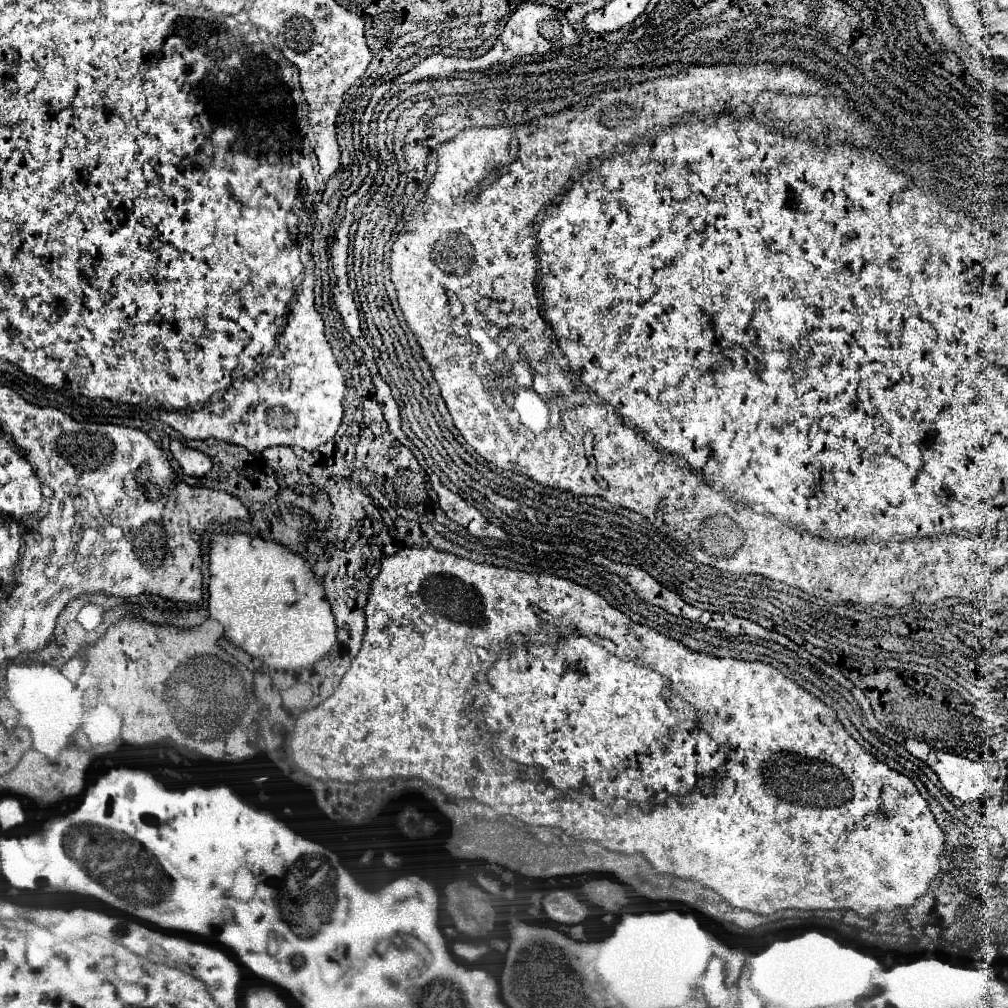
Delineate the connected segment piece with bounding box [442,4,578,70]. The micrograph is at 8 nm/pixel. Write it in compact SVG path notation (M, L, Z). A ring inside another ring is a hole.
M530 4L530 6L524 6L524 8L518 8L516 14L510 18L510 22L506 22L506 28L504 32L500 34L500 38L496 40L496 44L492 46L492 49L488 50L484 56L480 58L474 58L474 60L468 60L468 58L461 57L450 57L444 56L446 58L446 68L442 70L448 70L448 58L450 58L450 66L454 66L454 70L488 70L490 66L494 66L496 63L503 65L510 65L510 62L516 60L518 56L532 56L532 54L546 54L548 50L554 48L556 42L560 42L560 46L564 46L564 42L568 42L568 38L578 38L578 30L574 34L574 28L572 26L560 26L560 16L562 12L558 12L556 8L550 8L550 6L536 6L536 4Z

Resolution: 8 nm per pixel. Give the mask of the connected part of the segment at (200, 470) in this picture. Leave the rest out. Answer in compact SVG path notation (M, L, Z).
M180 440L170 442L170 452L172 452L174 460L180 464L182 472L188 476L204 476L212 466L212 462L206 454L202 454L200 450L186 448Z

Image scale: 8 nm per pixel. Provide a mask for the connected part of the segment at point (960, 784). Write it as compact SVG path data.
M892 738L892 740L898 742L898 744L902 744L902 746L906 746L906 750L908 750L912 756L924 760L924 762L938 774L938 778L940 778L944 790L946 790L950 796L954 796L954 798L958 798L958 800L962 800L962 802L976 802L976 800L982 800L982 796L986 794L988 768L986 768L984 762L980 762L980 760L970 760L970 758L964 758L964 756L958 756L958 754L948 754L948 752L942 752L942 750L936 750L936 748L928 746L928 744L922 742L922 740L916 740L916 738Z

